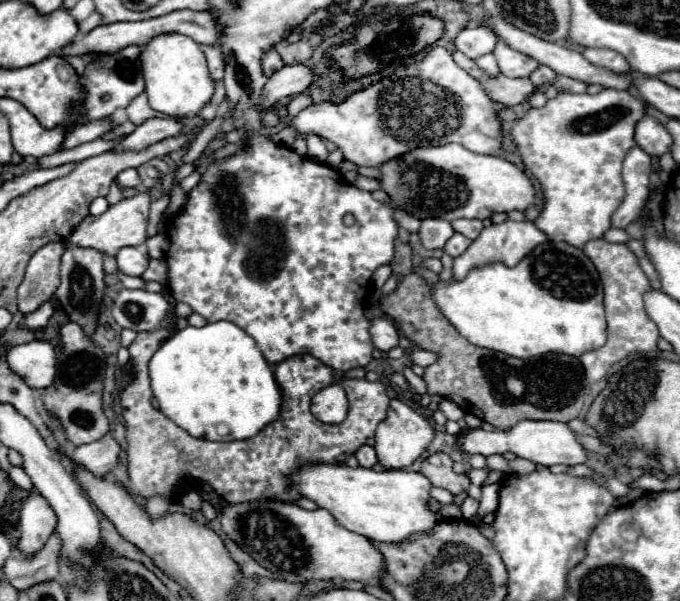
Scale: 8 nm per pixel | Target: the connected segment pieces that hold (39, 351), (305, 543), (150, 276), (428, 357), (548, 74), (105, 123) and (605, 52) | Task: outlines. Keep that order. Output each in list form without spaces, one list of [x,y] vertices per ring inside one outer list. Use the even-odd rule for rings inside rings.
[[[31,341],[15,345],[7,353],[7,361],[31,387],[49,387],[57,373],[57,355],[49,341]]]
[[[249,501],[249,503],[221,503],[221,529],[261,567],[269,569],[277,579],[285,581],[361,581],[365,585],[379,585],[379,569],[383,557],[371,541],[359,533],[341,527],[325,509],[305,511],[295,503],[283,501]]]
[[[165,258],[151,259],[147,270],[142,275],[145,281],[158,281],[164,283],[167,281],[168,266]]]
[[[411,347],[411,349],[407,349],[405,355],[407,355],[415,365],[421,365],[421,367],[427,367],[427,365],[431,365],[431,363],[435,361],[435,353],[431,353],[431,351],[423,351],[423,349],[419,349],[419,347]]]
[[[537,67],[537,69],[529,75],[529,79],[531,79],[531,83],[533,83],[535,87],[549,85],[549,83],[553,83],[555,77],[557,77],[557,75],[555,75],[551,69],[547,69],[547,67]]]
[[[101,119],[101,121],[87,123],[87,125],[79,125],[79,127],[75,127],[75,129],[67,135],[67,141],[63,141],[63,149],[71,149],[71,147],[77,147],[77,145],[81,145],[81,143],[99,139],[99,137],[103,137],[107,131],[111,131],[115,125],[117,125],[117,123],[115,123],[113,119]]]
[[[583,49],[581,55],[595,67],[603,67],[613,73],[629,73],[631,71],[627,61],[623,61],[623,57],[619,57],[619,53],[611,53],[609,49]]]

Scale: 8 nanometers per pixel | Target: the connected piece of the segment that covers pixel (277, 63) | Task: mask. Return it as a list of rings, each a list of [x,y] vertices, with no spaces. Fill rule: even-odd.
[[[271,49],[271,51],[267,51],[267,53],[263,55],[263,73],[265,73],[267,77],[273,75],[275,71],[279,71],[283,65],[285,65],[285,63],[283,63],[281,55],[279,55],[275,49]]]

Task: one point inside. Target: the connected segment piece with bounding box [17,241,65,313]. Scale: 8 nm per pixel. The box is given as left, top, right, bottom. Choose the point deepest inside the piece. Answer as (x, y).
(41, 280)

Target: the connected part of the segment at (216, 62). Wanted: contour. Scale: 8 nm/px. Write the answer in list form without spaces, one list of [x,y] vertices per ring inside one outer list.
[[[201,45],[205,57],[207,57],[207,67],[209,75],[213,81],[219,81],[223,77],[223,55],[219,53],[219,47],[215,45]]]

